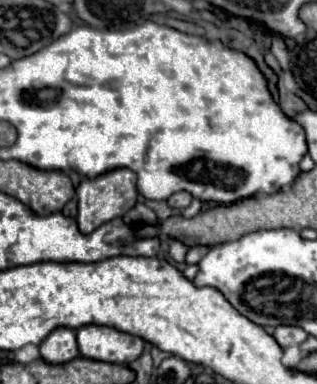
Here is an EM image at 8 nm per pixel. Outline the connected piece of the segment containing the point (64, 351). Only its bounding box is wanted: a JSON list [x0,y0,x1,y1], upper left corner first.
[41,328,79,364]

